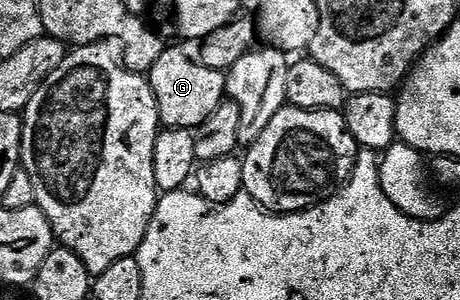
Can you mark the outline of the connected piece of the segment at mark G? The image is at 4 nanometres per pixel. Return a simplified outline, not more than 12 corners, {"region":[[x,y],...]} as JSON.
{"region":[[179,48],[149,79],[164,129],[198,129],[227,78]]}

